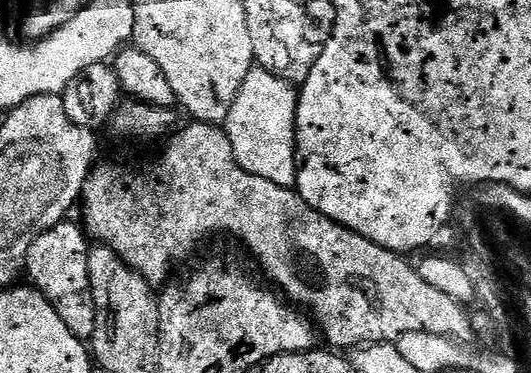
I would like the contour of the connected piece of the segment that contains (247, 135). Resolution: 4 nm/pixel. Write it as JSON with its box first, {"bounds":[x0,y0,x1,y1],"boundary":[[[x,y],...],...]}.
{"bounds":[225,95,295,186],"boundary":[[[239,95],[229,109],[225,124],[236,161],[249,173],[274,181],[276,185],[295,186],[295,110],[269,109],[269,99],[243,99]]]}

